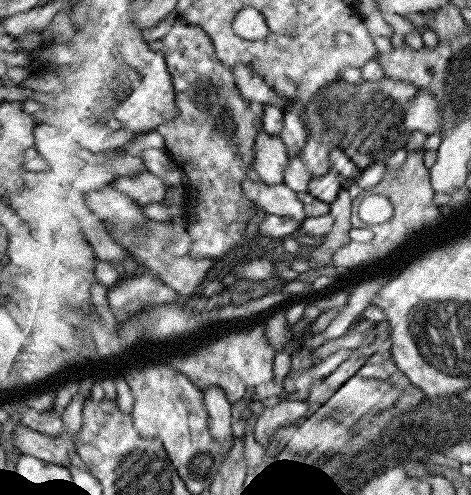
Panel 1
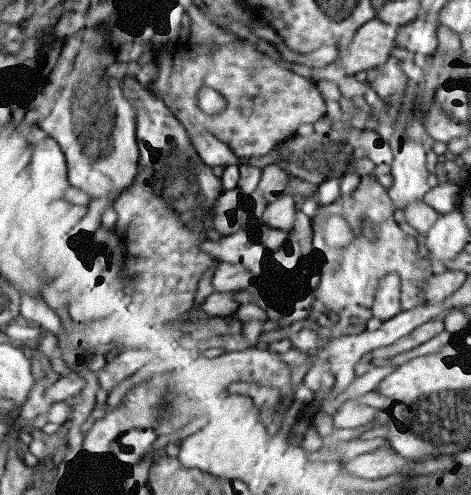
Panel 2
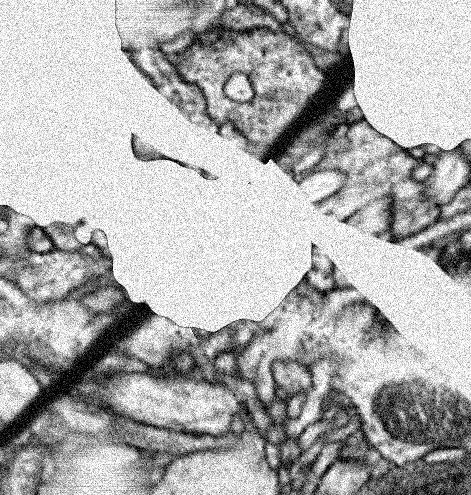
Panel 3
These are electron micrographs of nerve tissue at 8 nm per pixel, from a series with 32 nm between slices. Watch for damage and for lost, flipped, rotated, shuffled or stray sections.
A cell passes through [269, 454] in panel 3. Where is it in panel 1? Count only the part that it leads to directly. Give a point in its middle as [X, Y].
[282, 367]

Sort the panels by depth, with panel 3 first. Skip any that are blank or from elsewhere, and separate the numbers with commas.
3, 1, 2

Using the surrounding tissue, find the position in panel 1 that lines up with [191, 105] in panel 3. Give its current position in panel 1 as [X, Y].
[196, 51]

